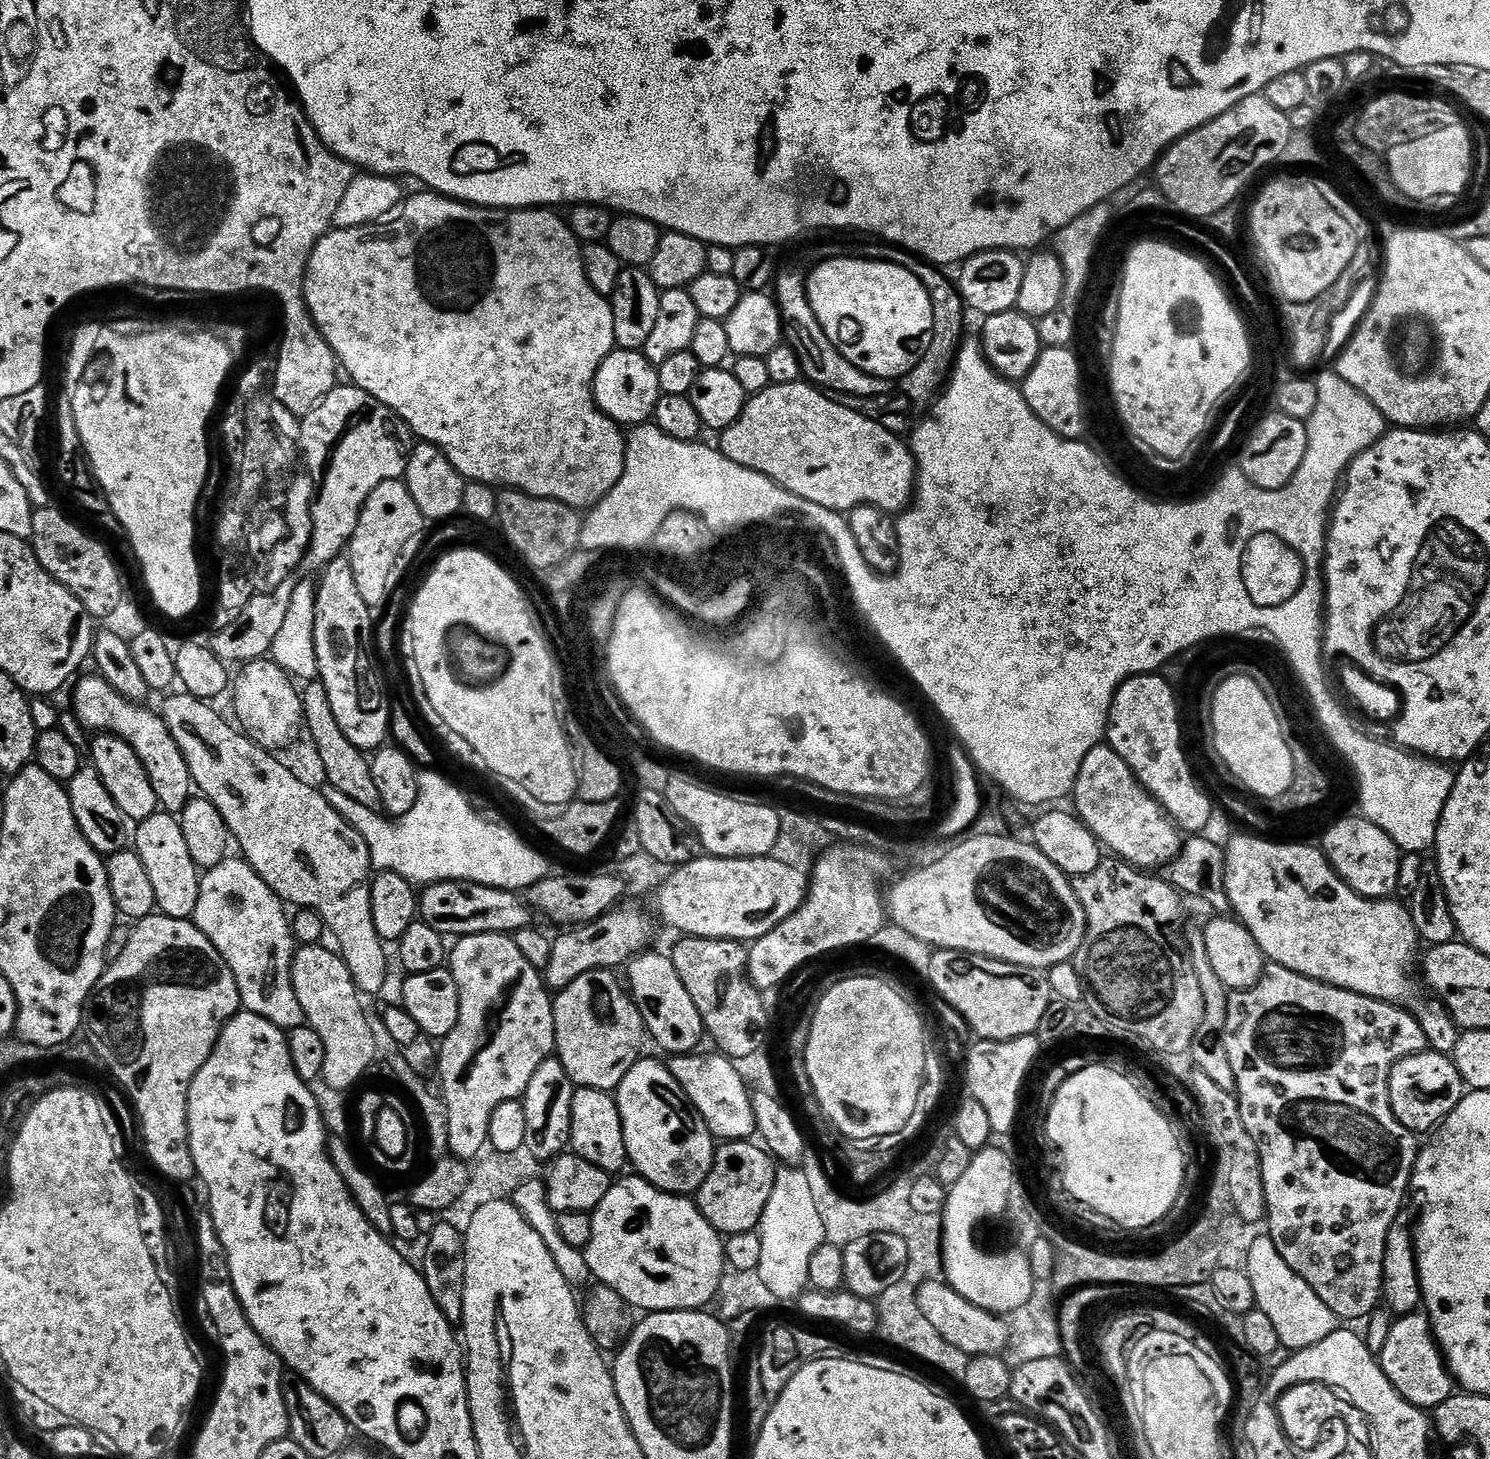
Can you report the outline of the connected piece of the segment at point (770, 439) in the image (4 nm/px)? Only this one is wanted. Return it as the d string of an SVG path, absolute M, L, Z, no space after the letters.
M807 382L799 384L772 384L766 390L755 393L745 403L740 417L729 428L723 429L719 436L719 451L723 452L726 458L730 458L730 462L738 462L738 466L749 468L755 472L761 472L762 475L770 477L775 484L782 486L790 494L794 494L811 504L822 506L828 509L829 512L847 514L851 508L856 508L859 504L869 504L875 508L881 508L882 511L889 514L899 514L912 503L916 486L916 459L912 456L911 447L905 441L903 444L900 441L903 439L897 433L886 430L886 426L878 426L878 422L874 422L870 418L866 418L862 414L858 414L854 410L834 402L831 395L825 394L821 389Z

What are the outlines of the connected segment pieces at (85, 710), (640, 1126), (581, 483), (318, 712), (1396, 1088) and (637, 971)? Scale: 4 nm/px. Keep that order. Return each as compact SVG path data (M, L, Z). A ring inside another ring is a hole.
M99 674L91 675L81 675L75 681L77 684L72 692L71 711L75 712L85 729L96 734L111 734L125 740L134 750L134 754L138 754L150 778L150 786L154 786L154 794L158 794L160 808L179 814L188 805L188 801L193 799L194 785L190 766L186 766L186 758L182 758L182 750L178 750L178 742L174 742L163 715L159 711L151 712L150 709L144 708L148 706L143 703L127 700Z
M637 1059L614 1089L628 1160L655 1188L678 1196L695 1194L710 1174L717 1141L702 1117L692 1111L692 1103L670 1074L667 1063L644 1059Z
M420 190L417 196L409 195L401 203L391 218L383 222L374 224L363 224L357 228L338 228L325 232L324 236L312 248L312 253L308 259L308 269L304 272L304 305L308 307L308 316L311 323L316 325L326 338L326 342L331 346L335 354L339 367L348 371L348 376L355 387L361 388L366 394L370 394L378 402L382 402L387 408L396 413L405 424L412 430L413 437L419 438L425 444L432 444L435 448L441 448L450 458L450 462L459 470L465 481L477 480L483 484L493 486L503 486L508 490L519 490L529 492L538 498L550 498L563 504L569 504L571 508L577 510L587 509L589 506L599 504L600 499L612 490L612 487L619 482L624 473L624 450L626 447L626 436L621 425L596 407L595 399L592 395L592 382L596 378L596 372L600 369L600 363L616 348L614 338L614 314L609 297L598 294L594 286L586 278L584 263L580 258L582 245L576 239L576 235L568 228L567 219L563 215L555 216L555 211L542 208L521 208L519 210L501 210L498 208L482 208L475 204L465 204L459 200L454 200L446 196L439 195L431 190Z
M312 682L303 689L304 724L310 741L317 748L317 754L325 767L327 783L334 786L334 790L342 790L346 798L354 798L354 802L366 806L370 810L380 812L380 799L378 798L378 786L374 786L374 774L369 757L342 734L342 726L338 726L338 718L334 718L334 710L330 710L330 698L326 698L326 690L323 684Z
M1431 1050L1415 1052L1413 1056L1402 1058L1392 1067L1392 1073L1390 1074L1390 1106L1394 1110L1394 1118L1398 1118L1398 1122L1402 1122L1402 1126L1406 1126L1406 1130L1411 1132L1417 1134L1425 1132L1425 1134L1428 1134L1439 1128L1441 1122L1456 1109L1458 1102L1462 1102L1465 1095L1466 1085L1464 1079L1460 1071L1456 1069L1456 1064L1451 1055Z
M645 950L627 963L626 984L630 995L642 1014L647 1035L656 1039L658 1047L665 1048L668 1054L691 1054L701 1047L700 1039L703 1041L706 1036L702 1014L698 1014L694 998L690 998L686 986L682 986L671 955L652 951Z

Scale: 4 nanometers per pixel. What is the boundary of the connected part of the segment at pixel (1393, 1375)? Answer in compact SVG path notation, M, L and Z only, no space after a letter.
M1417 1310L1408 1316L1401 1316L1393 1323L1390 1338L1386 1338L1386 1346L1382 1346L1378 1357L1386 1378L1390 1378L1390 1386L1406 1398L1414 1406L1431 1410L1442 1406L1446 1398L1454 1395L1454 1381L1444 1354L1436 1343L1436 1335L1432 1333L1432 1324L1423 1311Z

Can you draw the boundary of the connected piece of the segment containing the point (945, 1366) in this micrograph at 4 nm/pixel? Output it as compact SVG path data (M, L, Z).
M911 1278L899 1280L890 1290L886 1290L878 1297L878 1332L884 1335L884 1340L888 1344L893 1344L896 1348L901 1348L904 1352L909 1352L912 1356L917 1356L924 1364L933 1364L940 1372L945 1372L948 1376L962 1378L966 1374L969 1356L962 1350L950 1346L938 1330L930 1323L930 1318L922 1314L922 1310L916 1301L917 1281Z

